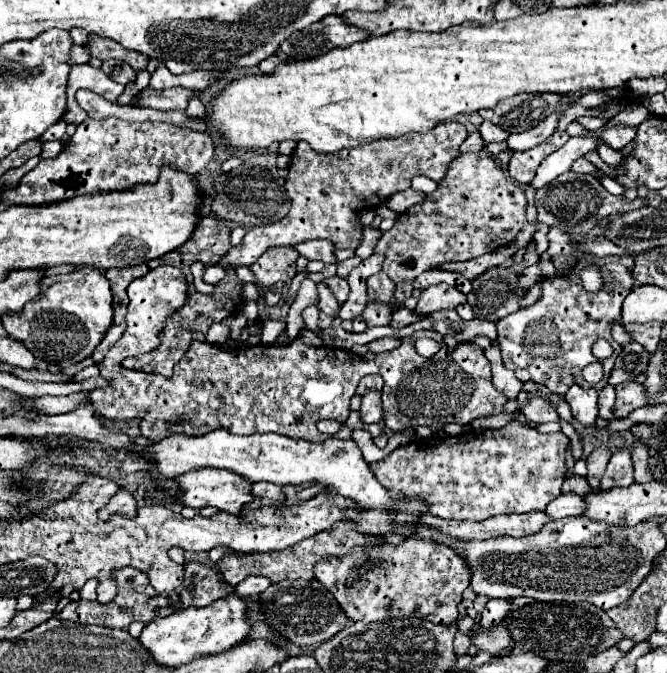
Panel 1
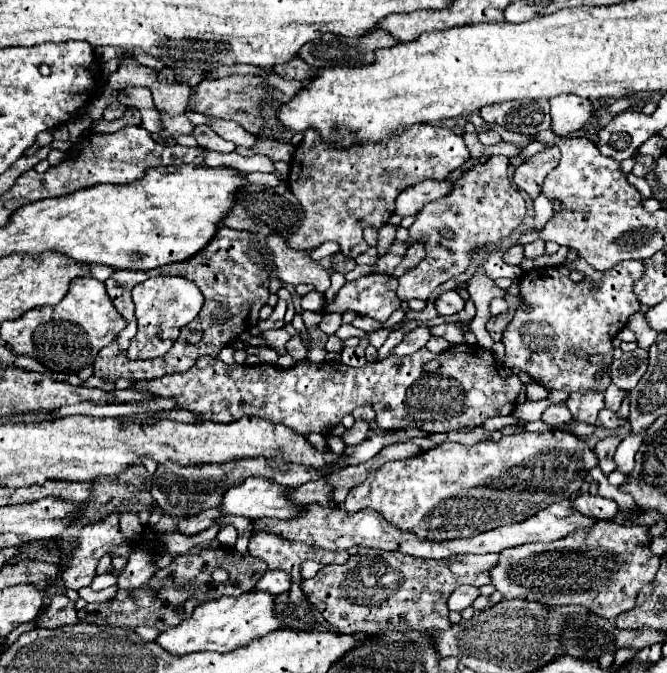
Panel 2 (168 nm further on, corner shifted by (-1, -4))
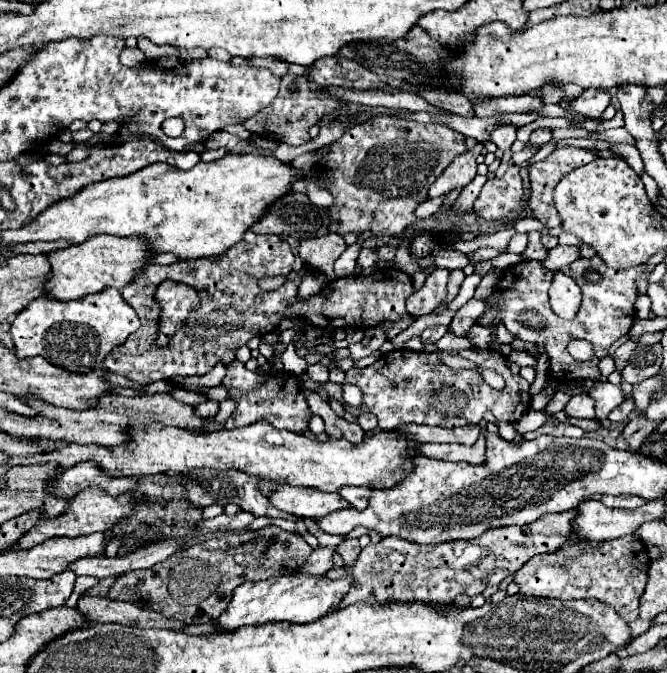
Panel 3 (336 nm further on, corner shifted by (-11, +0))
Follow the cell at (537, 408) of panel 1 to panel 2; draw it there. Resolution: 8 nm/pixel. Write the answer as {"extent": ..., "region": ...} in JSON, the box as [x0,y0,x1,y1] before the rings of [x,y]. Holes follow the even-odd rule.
{"extent":[542,402,572,426],"region":[[[564,402],[560,404],[552,404],[544,410],[542,414],[542,422],[550,424],[550,426],[558,426],[558,424],[568,424],[572,420],[572,414],[568,410],[568,406]]]}

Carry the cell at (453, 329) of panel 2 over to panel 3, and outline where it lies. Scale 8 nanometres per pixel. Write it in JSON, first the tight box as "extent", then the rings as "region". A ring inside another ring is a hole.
{"extent":[468,324,492,348],"region":[[[474,324],[474,326],[472,326],[472,330],[468,332],[468,340],[470,340],[476,348],[490,348],[492,336],[490,336],[490,332],[488,332],[484,326]]]}

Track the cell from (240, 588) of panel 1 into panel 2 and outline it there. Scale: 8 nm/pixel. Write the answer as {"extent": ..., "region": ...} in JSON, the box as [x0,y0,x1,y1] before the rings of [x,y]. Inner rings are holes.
{"extent":[256,570,292,594],"region":[[[270,570],[256,584],[256,590],[266,590],[270,594],[282,594],[282,592],[288,592],[290,586],[292,586],[292,578],[286,572],[282,572],[282,570]]]}

